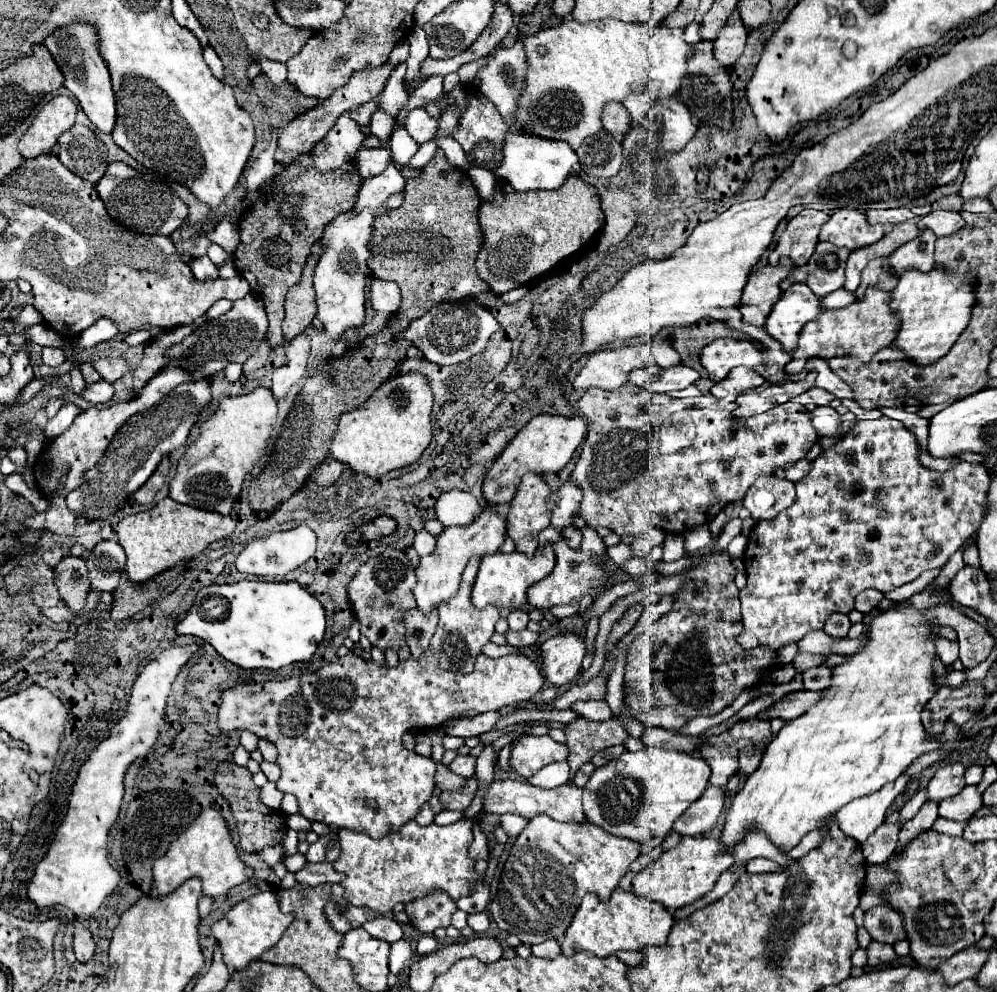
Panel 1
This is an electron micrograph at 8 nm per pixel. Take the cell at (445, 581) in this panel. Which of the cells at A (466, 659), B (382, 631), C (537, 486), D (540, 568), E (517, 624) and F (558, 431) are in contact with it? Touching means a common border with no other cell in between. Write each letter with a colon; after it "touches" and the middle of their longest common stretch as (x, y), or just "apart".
A: touches (459, 581)
B: touches (414, 586)
C: touches (506, 523)
D: touches (489, 554)
E: apart
F: touches (495, 504)

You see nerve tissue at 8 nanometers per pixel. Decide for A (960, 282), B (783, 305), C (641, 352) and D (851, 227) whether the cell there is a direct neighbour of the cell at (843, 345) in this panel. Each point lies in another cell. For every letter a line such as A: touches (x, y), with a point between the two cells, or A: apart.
A: touches (898, 315)
B: touches (802, 328)
C: apart
D: apart

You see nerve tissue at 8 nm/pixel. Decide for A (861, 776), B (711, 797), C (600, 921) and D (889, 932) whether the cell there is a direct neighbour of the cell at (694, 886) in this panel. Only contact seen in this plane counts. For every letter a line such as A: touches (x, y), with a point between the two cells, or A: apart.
A: touches (724, 846)
B: touches (692, 835)
C: touches (653, 900)
D: apart

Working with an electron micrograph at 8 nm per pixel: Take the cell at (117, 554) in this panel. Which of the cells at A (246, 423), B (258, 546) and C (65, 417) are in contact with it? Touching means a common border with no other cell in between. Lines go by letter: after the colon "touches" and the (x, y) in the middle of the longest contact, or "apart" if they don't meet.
A: apart
B: apart
C: apart

